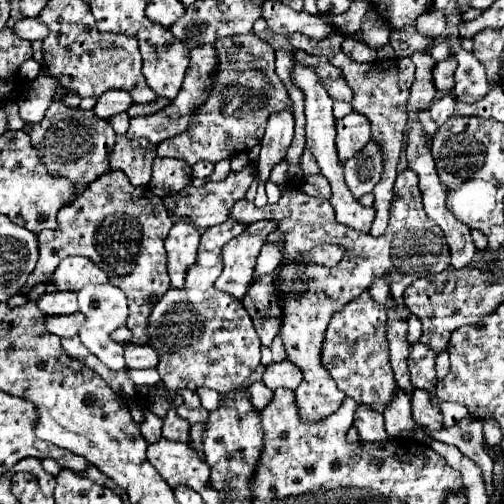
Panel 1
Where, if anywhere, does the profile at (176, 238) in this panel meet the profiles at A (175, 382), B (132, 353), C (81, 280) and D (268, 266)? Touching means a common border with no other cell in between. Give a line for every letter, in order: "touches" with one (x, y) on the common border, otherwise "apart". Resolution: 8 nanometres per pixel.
A: touches (190, 265)
B: apart
C: apart
D: apart

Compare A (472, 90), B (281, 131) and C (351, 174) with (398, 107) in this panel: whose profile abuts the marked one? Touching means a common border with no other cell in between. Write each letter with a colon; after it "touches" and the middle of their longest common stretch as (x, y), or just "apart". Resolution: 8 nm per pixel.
A: apart
B: apart
C: touches (381, 163)

